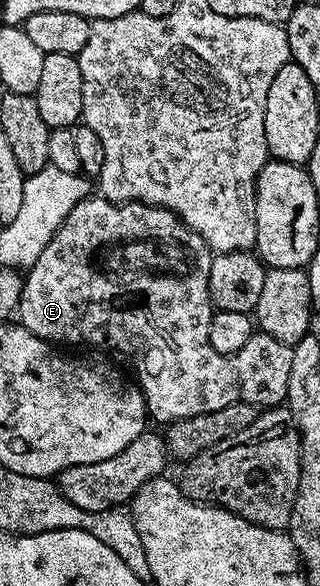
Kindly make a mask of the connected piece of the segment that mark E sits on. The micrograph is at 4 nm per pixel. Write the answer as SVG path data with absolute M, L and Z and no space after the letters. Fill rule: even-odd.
M93 195L82 203L78 203L78 207L74 207L70 215L66 215L66 219L60 224L60 230L53 235L50 243L46 243L42 255L38 255L36 262L26 270L18 310L19 324L23 325L26 331L38 335L43 341L49 343L59 343L61 346L101 345L104 349L117 349L122 356L129 357L132 360L132 369L136 372L135 384L140 386L144 396L144 406L148 408L148 417L151 420L164 421L163 423L181 421L194 415L206 415L206 411L222 411L222 407L230 407L230 403L250 403L257 407L283 406L287 402L290 387L292 346L256 331L246 343L246 347L242 347L242 351L237 353L222 355L214 351L214 347L210 347L210 323L214 310L208 294L208 280L213 256L212 250L208 248L202 235L189 229L184 220L169 209L163 209L157 205L143 205L140 201L117 203L107 201L102 196Z

